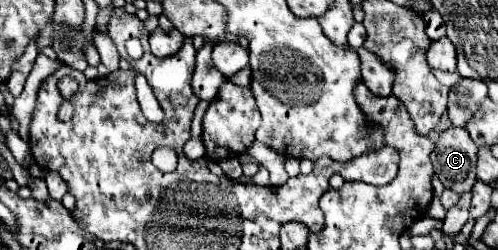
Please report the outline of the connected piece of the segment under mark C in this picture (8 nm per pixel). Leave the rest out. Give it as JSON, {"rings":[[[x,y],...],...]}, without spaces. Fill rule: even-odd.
{"rings":[[[464,127],[446,129],[432,153],[432,165],[446,189],[466,193],[476,181],[476,151]]]}

